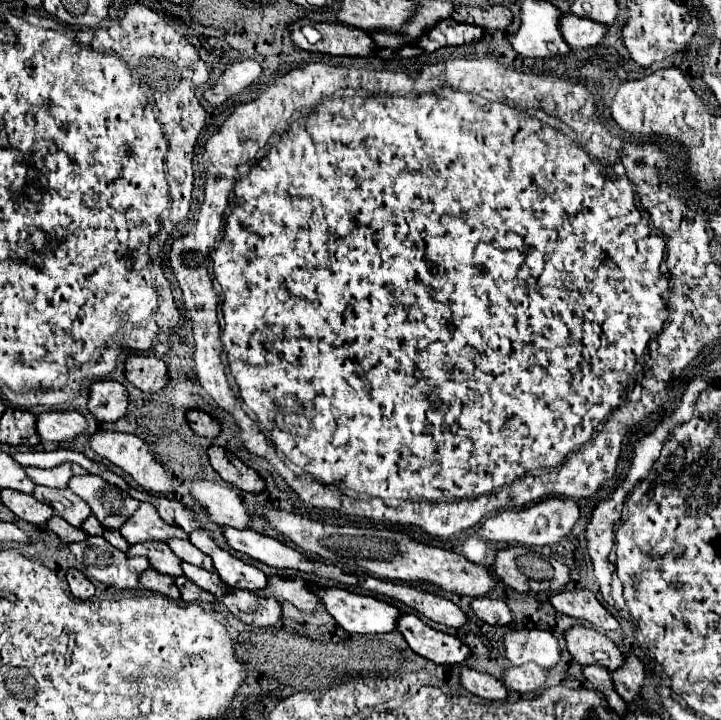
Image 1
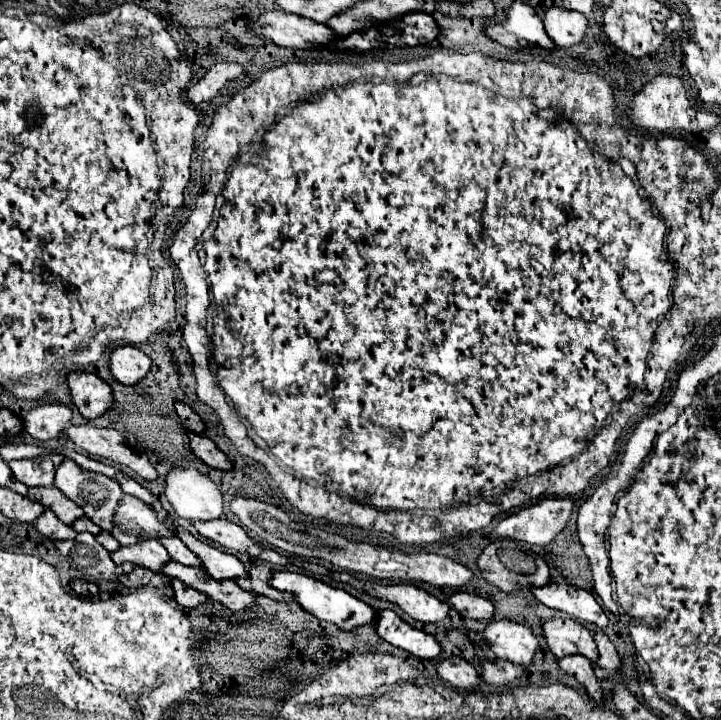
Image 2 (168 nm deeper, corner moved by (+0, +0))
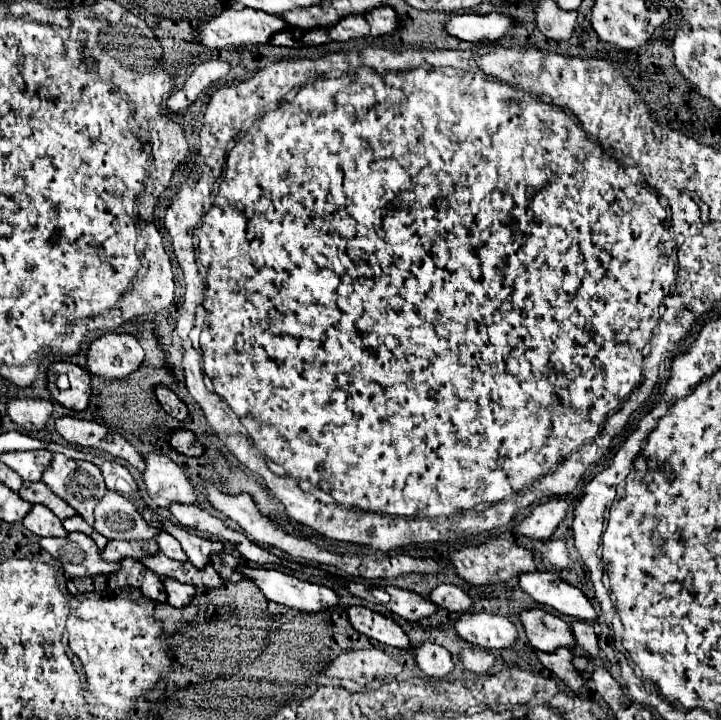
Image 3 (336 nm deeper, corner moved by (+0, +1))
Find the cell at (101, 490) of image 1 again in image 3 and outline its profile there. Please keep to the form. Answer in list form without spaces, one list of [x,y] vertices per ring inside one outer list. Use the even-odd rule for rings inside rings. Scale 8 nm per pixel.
[[[54,454],[52,466],[44,472],[42,482],[46,482],[54,494],[66,500],[90,526],[94,526],[94,508],[108,490],[96,464]]]

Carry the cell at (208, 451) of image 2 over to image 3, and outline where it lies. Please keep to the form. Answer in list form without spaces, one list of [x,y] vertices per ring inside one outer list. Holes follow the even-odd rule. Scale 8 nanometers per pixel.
[[[184,428],[176,430],[170,436],[170,444],[184,456],[202,456],[204,454],[204,446],[196,440],[196,436],[190,430],[184,430]]]

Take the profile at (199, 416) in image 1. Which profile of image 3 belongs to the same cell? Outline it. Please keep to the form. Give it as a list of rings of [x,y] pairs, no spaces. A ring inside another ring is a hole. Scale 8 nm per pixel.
[[[158,386],[158,388],[156,388],[156,396],[158,396],[158,402],[162,404],[162,408],[164,408],[172,418],[176,418],[176,420],[180,420],[180,422],[186,422],[186,420],[190,418],[188,406],[186,406],[172,390],[168,390],[168,388],[164,388],[164,386]]]

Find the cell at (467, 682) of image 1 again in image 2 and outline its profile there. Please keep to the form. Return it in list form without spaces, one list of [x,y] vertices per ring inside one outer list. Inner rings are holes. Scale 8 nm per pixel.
[[[462,657],[442,659],[436,665],[436,671],[444,681],[448,681],[450,685],[454,685],[458,689],[474,689],[474,687],[478,687],[482,683],[482,679],[474,671],[474,667]]]

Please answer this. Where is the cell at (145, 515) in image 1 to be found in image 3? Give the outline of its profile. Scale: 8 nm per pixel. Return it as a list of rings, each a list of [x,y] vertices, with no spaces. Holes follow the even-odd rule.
[[[106,492],[94,516],[94,528],[108,540],[150,540],[160,532],[160,528],[150,526],[138,508],[118,492]]]

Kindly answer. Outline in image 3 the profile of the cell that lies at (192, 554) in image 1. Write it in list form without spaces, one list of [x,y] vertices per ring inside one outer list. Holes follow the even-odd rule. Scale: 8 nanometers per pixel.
[[[160,532],[160,534],[156,536],[156,540],[158,540],[160,552],[162,552],[164,556],[168,556],[168,558],[172,558],[172,560],[180,560],[180,562],[186,562],[186,560],[188,560],[188,556],[186,556],[186,552],[182,550],[180,542],[178,542],[174,536],[170,536],[168,532]]]

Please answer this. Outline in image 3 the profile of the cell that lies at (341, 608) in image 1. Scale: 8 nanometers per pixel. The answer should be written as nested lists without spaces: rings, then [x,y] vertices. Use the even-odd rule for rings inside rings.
[[[240,566],[238,572],[248,576],[264,592],[268,600],[300,612],[322,612],[338,606],[338,594],[332,588],[298,580],[280,570]]]

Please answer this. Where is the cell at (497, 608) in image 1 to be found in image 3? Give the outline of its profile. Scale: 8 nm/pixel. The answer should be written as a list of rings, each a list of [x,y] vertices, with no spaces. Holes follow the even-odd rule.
[[[440,584],[430,592],[430,600],[440,608],[446,608],[456,614],[464,614],[472,606],[472,598],[460,586],[454,584]]]

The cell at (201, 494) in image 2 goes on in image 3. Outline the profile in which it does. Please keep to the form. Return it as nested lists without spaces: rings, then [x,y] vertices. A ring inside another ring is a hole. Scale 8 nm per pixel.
[[[146,454],[144,482],[150,498],[160,508],[170,508],[172,504],[200,504],[186,468],[178,466],[168,456]]]

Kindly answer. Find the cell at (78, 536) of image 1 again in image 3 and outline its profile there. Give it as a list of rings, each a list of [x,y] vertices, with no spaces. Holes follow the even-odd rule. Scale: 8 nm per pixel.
[[[34,506],[22,522],[36,536],[66,536],[68,534],[62,522],[44,506]]]

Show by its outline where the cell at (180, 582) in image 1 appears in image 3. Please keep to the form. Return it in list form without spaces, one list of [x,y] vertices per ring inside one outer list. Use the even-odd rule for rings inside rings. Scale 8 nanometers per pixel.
[[[164,578],[164,588],[166,588],[166,594],[168,594],[168,604],[172,604],[176,608],[188,606],[192,602],[194,594],[196,594],[194,586],[182,584],[174,578]]]

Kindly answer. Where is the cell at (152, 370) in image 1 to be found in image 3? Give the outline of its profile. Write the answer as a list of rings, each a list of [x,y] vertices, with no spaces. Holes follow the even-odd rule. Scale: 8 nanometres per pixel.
[[[106,334],[90,344],[88,370],[104,378],[126,378],[140,368],[144,350],[130,334]]]

